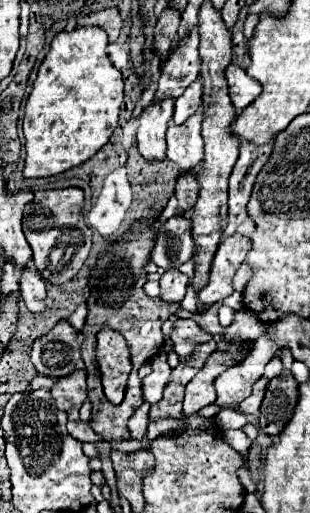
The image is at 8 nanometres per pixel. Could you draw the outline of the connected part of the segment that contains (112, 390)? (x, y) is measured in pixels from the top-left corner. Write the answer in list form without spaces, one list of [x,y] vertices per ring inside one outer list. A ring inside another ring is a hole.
[[[101,329],[97,335],[97,361],[101,369],[103,389],[109,401],[123,401],[127,379],[131,373],[129,345],[119,331]],[[119,397],[121,399],[113,399]]]

